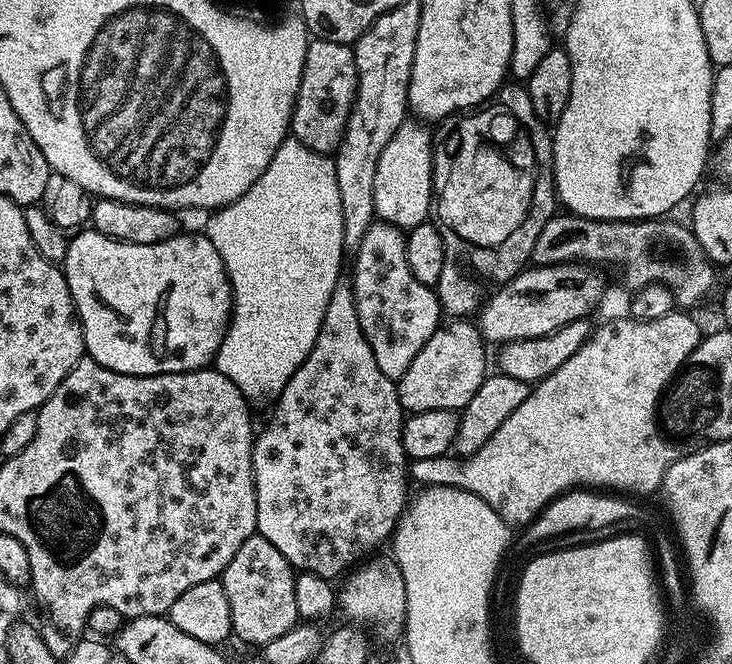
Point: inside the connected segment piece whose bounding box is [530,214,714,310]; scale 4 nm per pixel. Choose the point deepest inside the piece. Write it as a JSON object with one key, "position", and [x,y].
{"position":[657,251]}

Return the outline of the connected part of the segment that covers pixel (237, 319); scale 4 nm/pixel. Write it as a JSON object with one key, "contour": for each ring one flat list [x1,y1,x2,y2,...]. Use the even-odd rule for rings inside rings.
{"contour":[[293,139,291,144,278,149,270,158,270,166,242,198,215,209,202,228,203,235,214,242,214,250,218,250,232,284,232,319,222,346,216,351,214,367,226,374,253,405,275,402,286,390,286,382,294,378,298,366,314,350,322,314,326,314,330,294,334,294,334,286,342,279,340,263,346,255,335,159,310,150,300,140]]}

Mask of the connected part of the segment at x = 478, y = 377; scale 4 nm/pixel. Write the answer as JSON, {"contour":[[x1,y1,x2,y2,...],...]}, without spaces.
{"contour":[[456,318,448,323,437,328,430,342,426,342,426,346,418,350,418,358,410,362,410,370,406,370,406,374,402,374,398,381,400,404,405,413,462,410,470,402,470,398,474,398,485,376,489,375,488,356,484,353,486,341,481,336,479,327,464,318]]}

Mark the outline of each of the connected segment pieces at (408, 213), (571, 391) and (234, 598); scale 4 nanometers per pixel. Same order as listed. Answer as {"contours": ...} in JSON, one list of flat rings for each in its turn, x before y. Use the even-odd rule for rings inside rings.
{"contours":[[[420,122,405,123,403,128,386,142,378,170,374,173,374,206,377,217,385,224,407,230,425,223,432,210,432,153,434,136]],[[673,310,670,314,666,314,666,318,654,318,654,322,642,322,631,318,623,319,612,320,609,324,602,325,597,332,595,329,589,335,587,342,574,354,570,354,570,358,566,358,566,362,562,362,562,366,558,366,558,370,554,370,554,374,550,374,546,379,539,381,526,398,526,402,522,402,522,406,518,406,518,410,514,410,514,414,510,414,510,418,506,418,506,422,502,422,502,426,498,426,498,430,494,430,494,434,490,434,490,439,486,441,486,446,482,446,482,450,478,450,473,456,467,458,449,454,438,458,422,458,421,460,411,461,411,479,415,483,417,480,420,486,456,487,468,491,470,494,478,494,478,498,482,498,482,502,486,502,486,506,490,506,510,526,516,526,516,524,529,525,552,500,564,494,564,483,566,481,570,482,572,489,611,490,616,494,637,492,640,496,648,496,655,488,657,491,664,483,666,470,678,456,678,452,675,452,663,440,665,437,658,427,658,405,668,385,671,384,672,377,688,363,689,354,700,344,702,331,700,332,700,328,696,325,696,320,692,317,692,314,684,310],[580,424,584,427,580,432,580,436,572,436,568,440,568,428,570,431,576,432,579,430]],[[258,534,246,538,238,546,238,554,230,558,222,583,226,590,226,602,230,602,232,636,248,644,263,646,282,638,298,623,298,606,294,606,294,582,297,573,292,564]]]}

